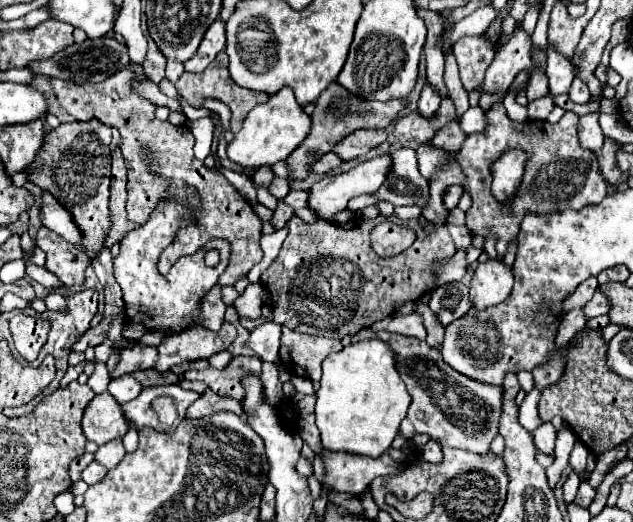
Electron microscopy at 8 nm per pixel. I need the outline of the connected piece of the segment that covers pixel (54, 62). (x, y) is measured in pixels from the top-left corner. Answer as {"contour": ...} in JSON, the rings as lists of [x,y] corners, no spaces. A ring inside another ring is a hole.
{"contour":[[[86,39],[84,43],[74,43],[72,47],[66,47],[64,51],[58,51],[50,59],[40,59],[36,63],[30,63],[28,69],[36,75],[46,75],[46,77],[58,77],[74,83],[86,83],[86,81],[100,81],[106,79],[108,75],[114,75],[116,71],[124,69],[128,65],[128,49],[126,45],[120,45],[116,39]]]}

